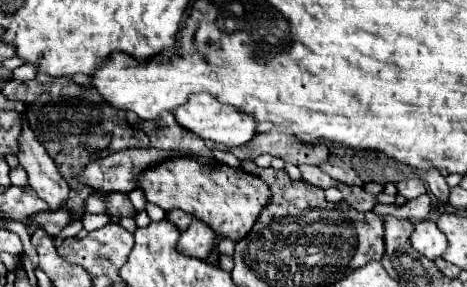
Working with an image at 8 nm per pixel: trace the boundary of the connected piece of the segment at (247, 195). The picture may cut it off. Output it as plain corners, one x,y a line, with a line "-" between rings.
192,157
168,159
144,171
138,181
138,187
144,189
146,199
150,203
160,205
164,211
182,209
188,215
204,221
208,227
212,227
218,241
224,237
240,241
244,235
248,235
248,231
258,221
262,209
270,201
270,189
260,177
240,173
228,165
200,165

